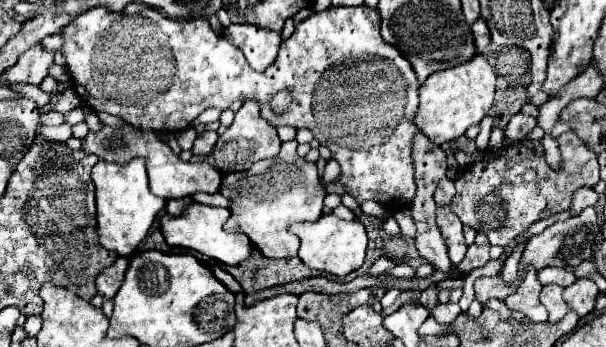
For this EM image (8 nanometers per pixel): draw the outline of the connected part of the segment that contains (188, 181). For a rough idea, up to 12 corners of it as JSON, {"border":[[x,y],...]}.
{"border":[[130,125],[88,133],[86,153],[124,163],[144,157],[162,199],[218,193],[222,173],[184,163],[154,131]]}

